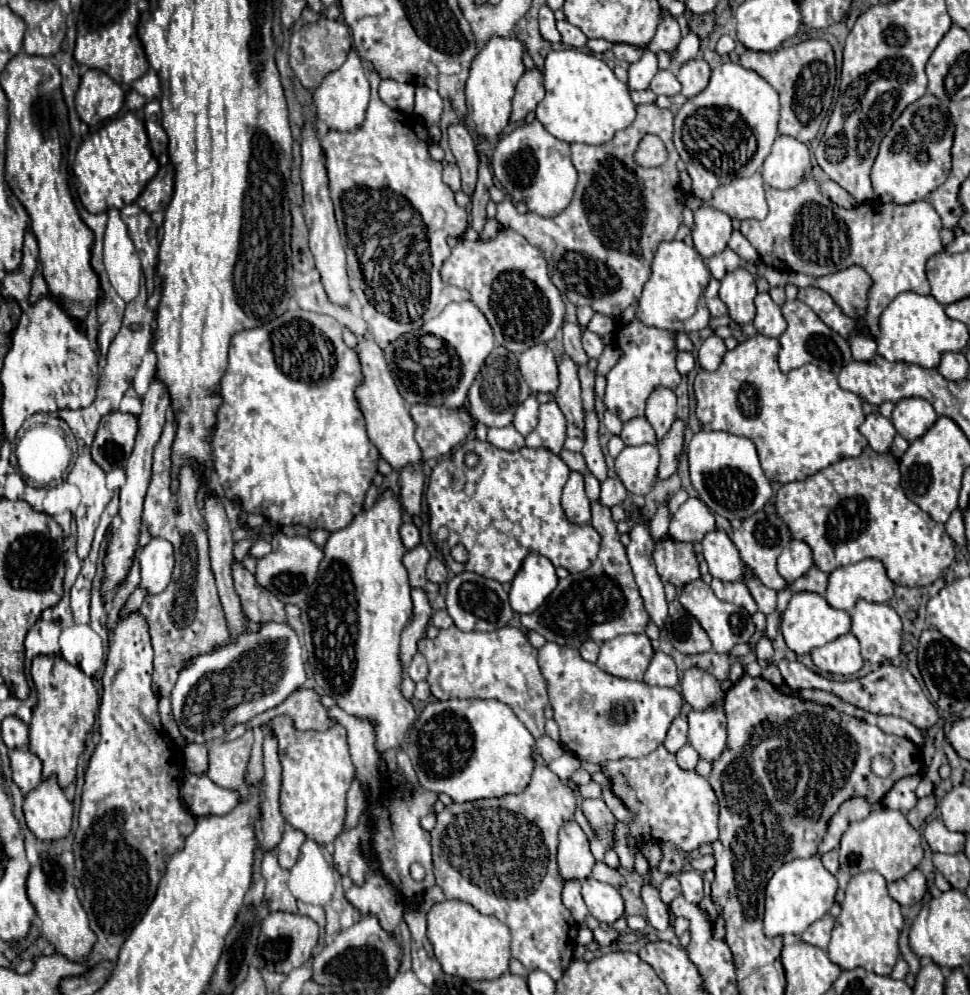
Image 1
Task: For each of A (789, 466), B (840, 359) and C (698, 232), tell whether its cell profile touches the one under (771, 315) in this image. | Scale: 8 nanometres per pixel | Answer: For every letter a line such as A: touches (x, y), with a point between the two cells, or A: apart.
A: touches (767, 336)
B: touches (785, 322)
C: apart

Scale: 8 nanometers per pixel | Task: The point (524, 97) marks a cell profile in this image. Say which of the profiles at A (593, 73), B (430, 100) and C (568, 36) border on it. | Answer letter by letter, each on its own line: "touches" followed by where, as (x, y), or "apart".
A: touches (544, 92)
B: apart
C: apart

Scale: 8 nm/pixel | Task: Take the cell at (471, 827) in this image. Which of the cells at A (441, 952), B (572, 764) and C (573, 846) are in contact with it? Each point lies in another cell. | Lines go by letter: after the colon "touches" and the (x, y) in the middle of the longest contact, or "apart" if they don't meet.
A: touches (490, 915)
B: touches (557, 775)
C: touches (556, 849)

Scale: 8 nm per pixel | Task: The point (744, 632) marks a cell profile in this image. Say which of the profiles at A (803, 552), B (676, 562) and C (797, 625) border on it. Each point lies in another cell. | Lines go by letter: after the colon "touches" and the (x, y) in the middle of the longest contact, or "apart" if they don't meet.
A: apart
B: touches (688, 582)
C: apart

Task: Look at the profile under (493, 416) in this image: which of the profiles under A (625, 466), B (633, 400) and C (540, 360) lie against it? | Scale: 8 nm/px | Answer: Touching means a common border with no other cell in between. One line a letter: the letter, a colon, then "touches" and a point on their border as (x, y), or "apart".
A: apart
B: apart
C: touches (522, 377)

